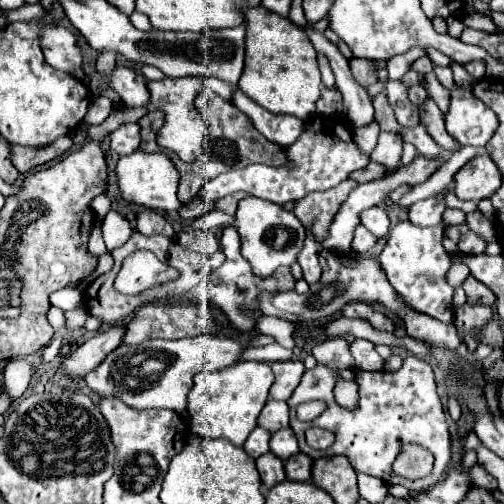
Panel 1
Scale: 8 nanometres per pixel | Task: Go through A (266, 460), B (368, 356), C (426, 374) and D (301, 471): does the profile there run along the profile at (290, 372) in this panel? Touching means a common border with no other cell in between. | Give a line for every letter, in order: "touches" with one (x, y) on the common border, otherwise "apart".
A: apart
B: apart
C: touches (297, 385)
D: apart

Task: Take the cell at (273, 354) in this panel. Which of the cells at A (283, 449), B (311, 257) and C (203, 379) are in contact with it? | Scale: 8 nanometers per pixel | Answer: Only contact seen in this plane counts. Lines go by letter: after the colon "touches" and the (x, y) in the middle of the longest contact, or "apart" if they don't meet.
A: apart
B: apart
C: touches (255, 361)

